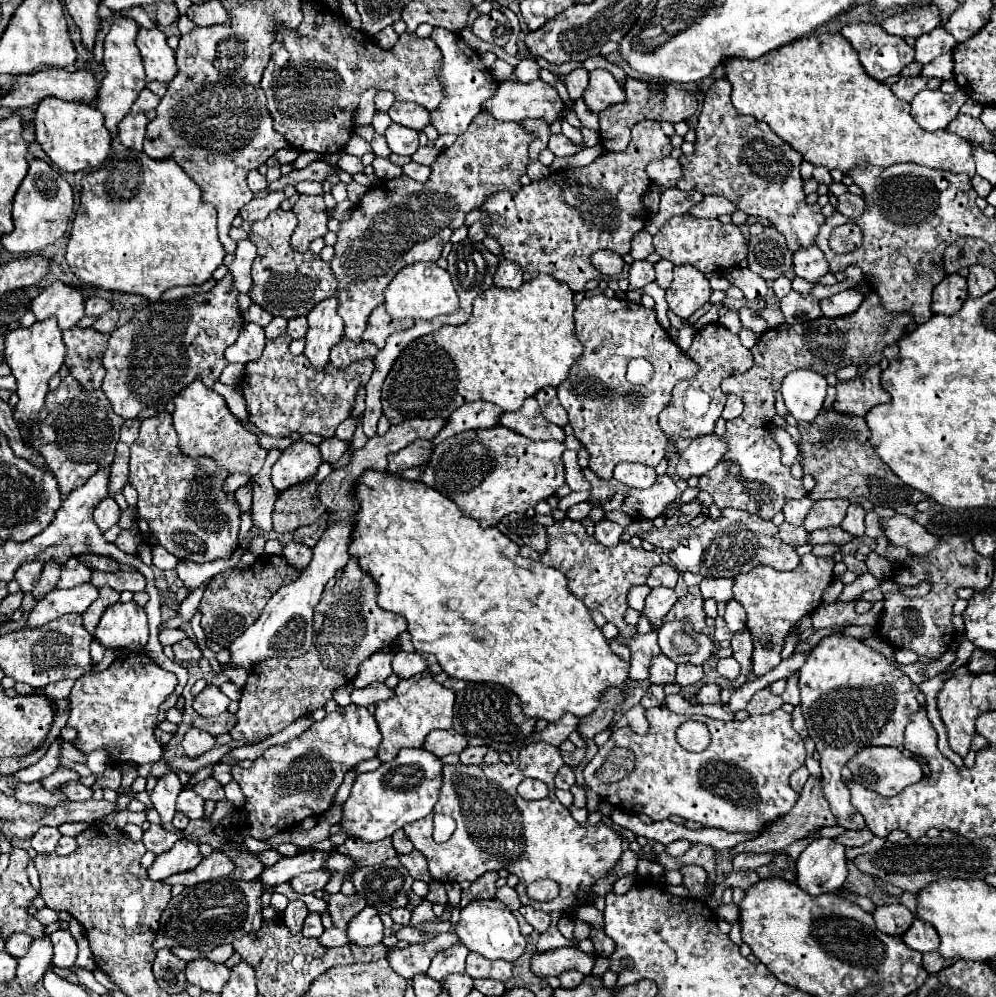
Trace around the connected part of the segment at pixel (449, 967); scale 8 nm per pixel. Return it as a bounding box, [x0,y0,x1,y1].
[427,943,467,981]

